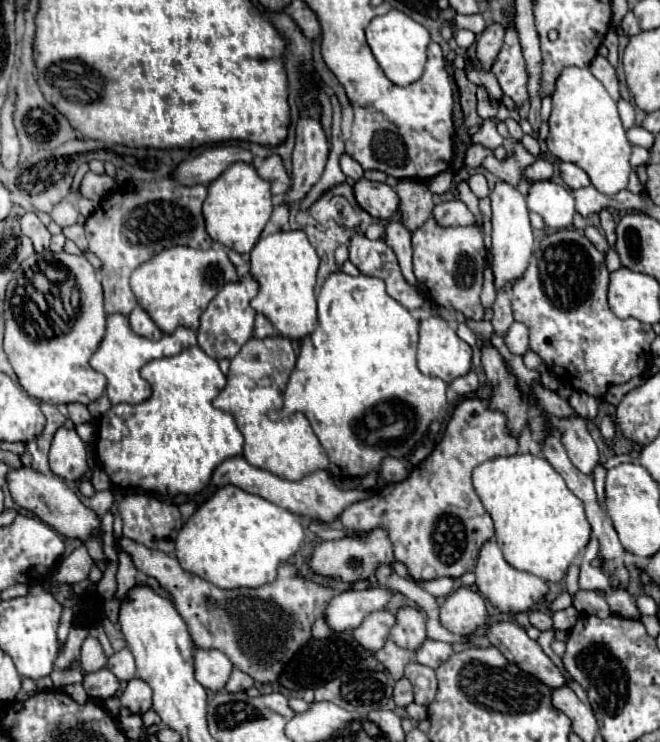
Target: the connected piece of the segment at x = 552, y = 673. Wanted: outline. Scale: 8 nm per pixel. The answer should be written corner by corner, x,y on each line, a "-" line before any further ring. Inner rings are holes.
495,622
485,630
491,646
495,646
509,662
517,664
523,672
537,676
543,684
559,688
565,684
559,668
543,654
541,646
527,636
527,632
517,622

